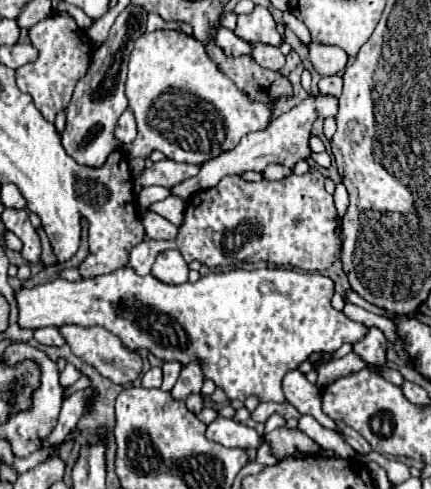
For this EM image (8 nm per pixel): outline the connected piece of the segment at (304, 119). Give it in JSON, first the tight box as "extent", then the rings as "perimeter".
{"extent":[170,96,338,200],"perimeter":[[[310,96],[310,98],[306,98],[300,106],[292,108],[290,112],[282,114],[280,118],[274,118],[266,130],[246,134],[234,150],[228,150],[228,152],[208,160],[206,164],[202,164],[198,176],[192,176],[192,178],[180,182],[180,186],[170,186],[170,194],[188,200],[190,196],[198,194],[200,190],[216,186],[228,174],[242,174],[242,172],[248,172],[248,170],[264,172],[270,164],[282,164],[282,166],[294,168],[296,162],[312,158],[318,166],[330,166],[330,156],[326,152],[320,152],[320,154],[312,152],[310,144],[308,144],[308,138],[310,138],[312,122],[318,116],[322,116],[322,118],[336,116],[336,110],[338,110],[338,100],[334,96],[318,96],[318,98]]]}

